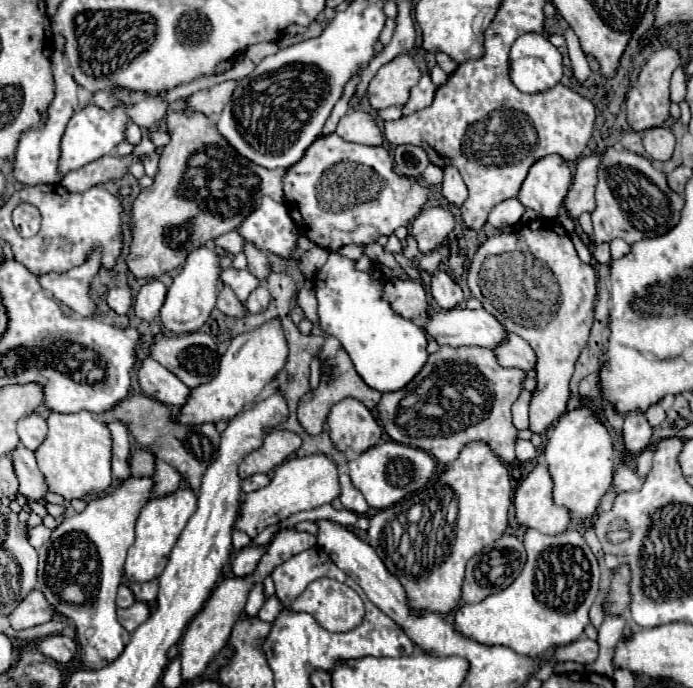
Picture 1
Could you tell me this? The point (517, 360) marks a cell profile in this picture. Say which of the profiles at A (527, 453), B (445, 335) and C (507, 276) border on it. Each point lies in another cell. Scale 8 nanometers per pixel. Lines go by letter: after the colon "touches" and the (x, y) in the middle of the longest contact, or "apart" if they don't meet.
A: apart
B: touches (502, 344)
C: touches (530, 346)

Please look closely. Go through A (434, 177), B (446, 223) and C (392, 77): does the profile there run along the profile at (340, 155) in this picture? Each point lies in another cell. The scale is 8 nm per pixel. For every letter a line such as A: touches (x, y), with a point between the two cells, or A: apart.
A: touches (427, 184)
B: touches (418, 214)
C: apart

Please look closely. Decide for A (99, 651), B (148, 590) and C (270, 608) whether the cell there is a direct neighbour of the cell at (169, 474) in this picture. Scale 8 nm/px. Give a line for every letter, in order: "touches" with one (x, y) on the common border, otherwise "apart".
A: touches (150, 488)
B: apart
C: apart

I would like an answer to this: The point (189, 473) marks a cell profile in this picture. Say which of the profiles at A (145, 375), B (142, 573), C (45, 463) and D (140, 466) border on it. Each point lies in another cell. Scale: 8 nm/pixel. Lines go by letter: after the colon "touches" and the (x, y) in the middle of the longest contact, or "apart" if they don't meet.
A: touches (157, 400)
B: touches (190, 488)
C: touches (102, 421)
D: touches (148, 449)

